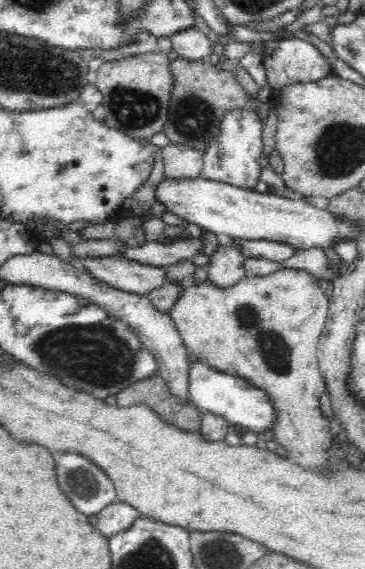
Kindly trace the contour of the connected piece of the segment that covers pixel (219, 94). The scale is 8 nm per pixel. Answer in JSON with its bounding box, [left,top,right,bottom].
[164,56,246,152]

